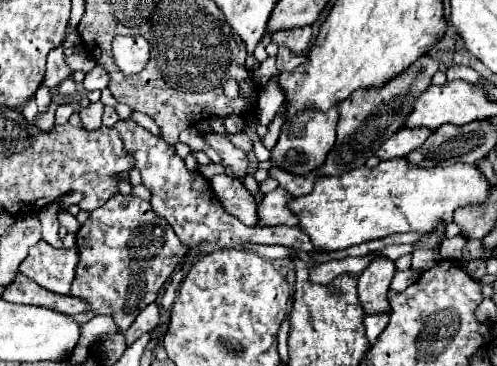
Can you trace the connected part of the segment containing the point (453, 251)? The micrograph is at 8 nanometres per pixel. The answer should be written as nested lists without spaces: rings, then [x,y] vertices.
[[[458,235],[458,237],[454,237],[454,239],[444,239],[442,245],[440,245],[440,255],[442,255],[442,259],[462,261],[464,245],[466,245],[466,239],[464,239],[462,235]]]

